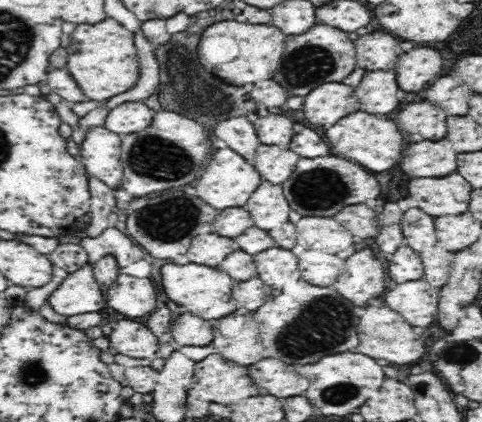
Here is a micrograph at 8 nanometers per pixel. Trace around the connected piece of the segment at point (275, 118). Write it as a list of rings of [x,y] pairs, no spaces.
[[[268,114],[259,116],[253,122],[258,140],[262,144],[277,145],[283,149],[290,147],[291,140],[294,138],[293,122],[285,116],[279,114]]]

